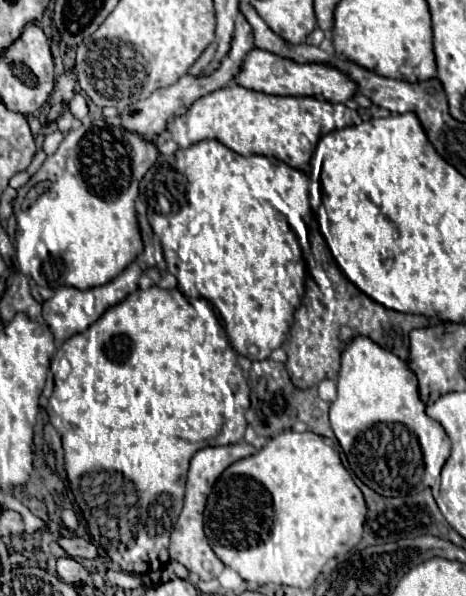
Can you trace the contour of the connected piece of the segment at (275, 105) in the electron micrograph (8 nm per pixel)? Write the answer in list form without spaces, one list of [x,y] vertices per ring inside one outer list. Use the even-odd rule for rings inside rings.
[[[229,85],[197,99],[185,115],[173,121],[171,140],[160,137],[154,145],[160,155],[169,156],[170,165],[175,165],[179,147],[189,147],[203,139],[217,139],[239,155],[267,155],[303,171],[311,161],[311,147],[315,151],[321,135],[353,125],[357,119],[358,113],[343,103],[313,97],[277,97]]]

